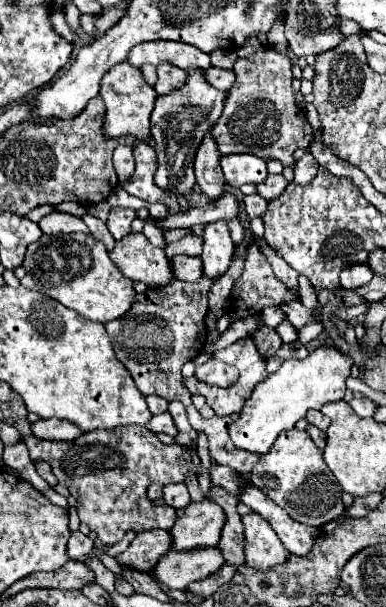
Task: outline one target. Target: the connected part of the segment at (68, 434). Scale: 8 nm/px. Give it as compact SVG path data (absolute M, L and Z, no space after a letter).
M49 418L49 420L37 420L33 424L33 434L43 440L75 440L77 436L83 434L79 426L73 426L71 422L61 422L59 418Z

